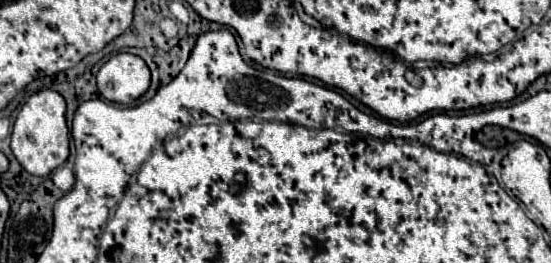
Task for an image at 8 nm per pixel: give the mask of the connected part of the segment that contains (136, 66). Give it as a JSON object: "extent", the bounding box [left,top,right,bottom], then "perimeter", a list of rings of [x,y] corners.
{"extent":[97,53,151,105],"perimeter":[[[133,53],[113,55],[97,73],[99,93],[113,103],[127,105],[149,89],[151,73],[145,61]]]}

